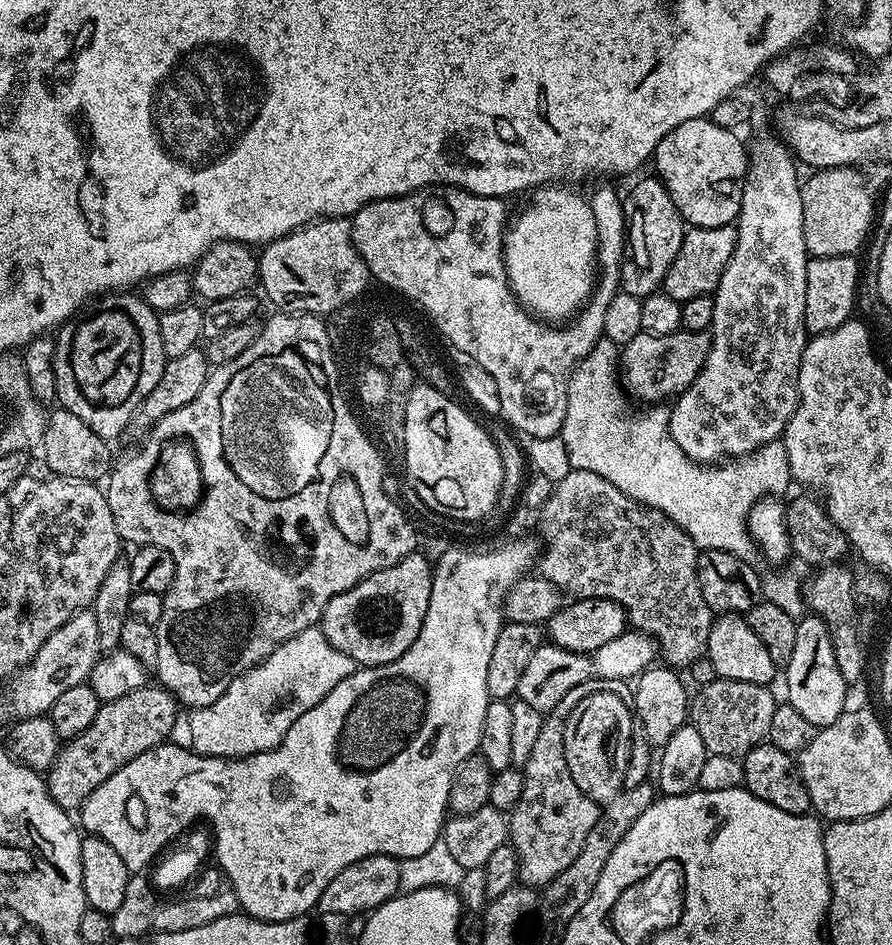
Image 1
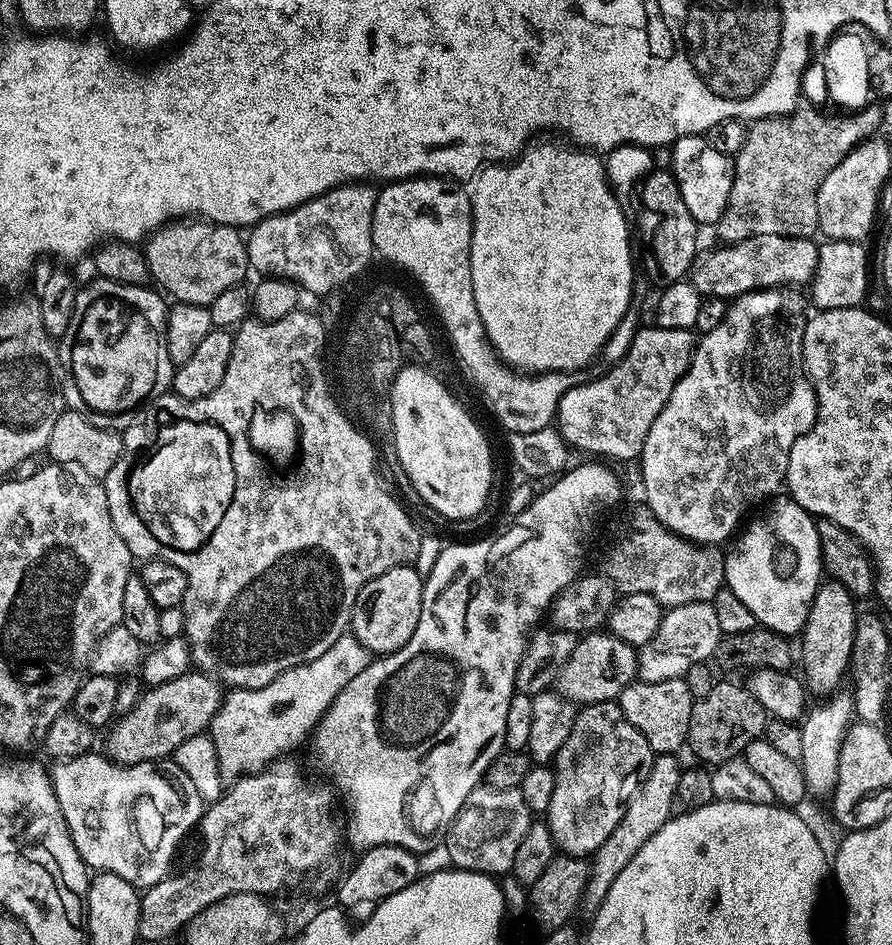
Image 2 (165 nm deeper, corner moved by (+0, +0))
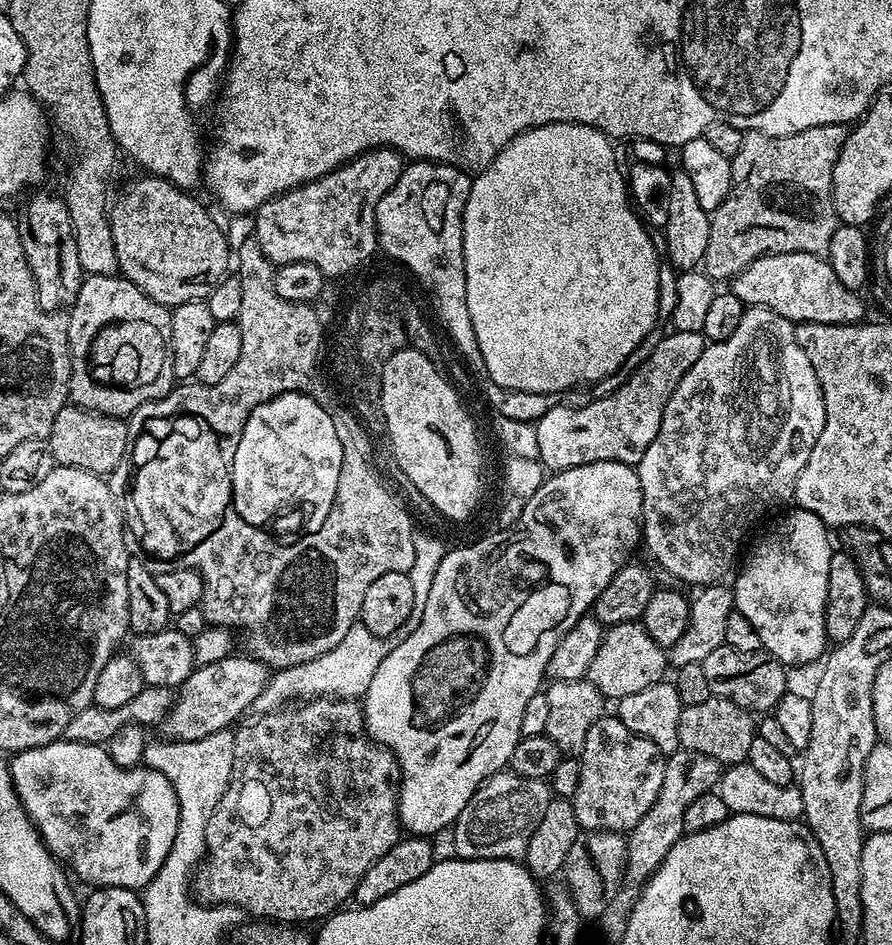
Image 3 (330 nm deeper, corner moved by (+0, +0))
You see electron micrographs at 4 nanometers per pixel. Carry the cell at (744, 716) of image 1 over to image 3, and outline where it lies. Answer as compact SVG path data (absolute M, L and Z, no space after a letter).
M712 695L696 706L681 707L678 718L681 749L706 754L706 758L714 758L721 766L745 763L750 754L750 742L754 742L757 734L758 724L753 713L721 696Z

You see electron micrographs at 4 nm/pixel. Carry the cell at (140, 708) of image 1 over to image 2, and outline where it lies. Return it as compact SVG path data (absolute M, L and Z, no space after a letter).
M189 670L165 684L151 685L135 706L107 729L107 755L115 763L125 766L163 761L176 753L186 738L194 738L209 731L221 699L221 685L199 670Z

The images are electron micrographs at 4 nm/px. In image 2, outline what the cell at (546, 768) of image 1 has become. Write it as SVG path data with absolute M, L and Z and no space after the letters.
M604 700L600 704L586 704L577 711L570 738L562 742L554 761L554 794L546 813L546 823L557 849L566 856L591 857L592 853L610 838L618 822L622 822L624 805L640 789L641 780L650 774L654 753L650 742L630 726L626 714L622 714L616 700Z

